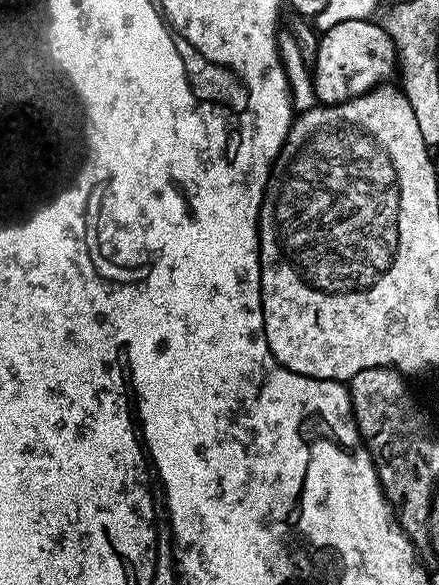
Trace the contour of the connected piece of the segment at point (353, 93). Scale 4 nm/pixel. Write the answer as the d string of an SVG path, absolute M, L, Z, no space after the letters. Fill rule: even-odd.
M369 18L345 20L330 27L318 39L318 51L312 54L314 98L319 103L335 106L367 94L383 85L390 73L396 70L394 41L388 36L385 25Z

